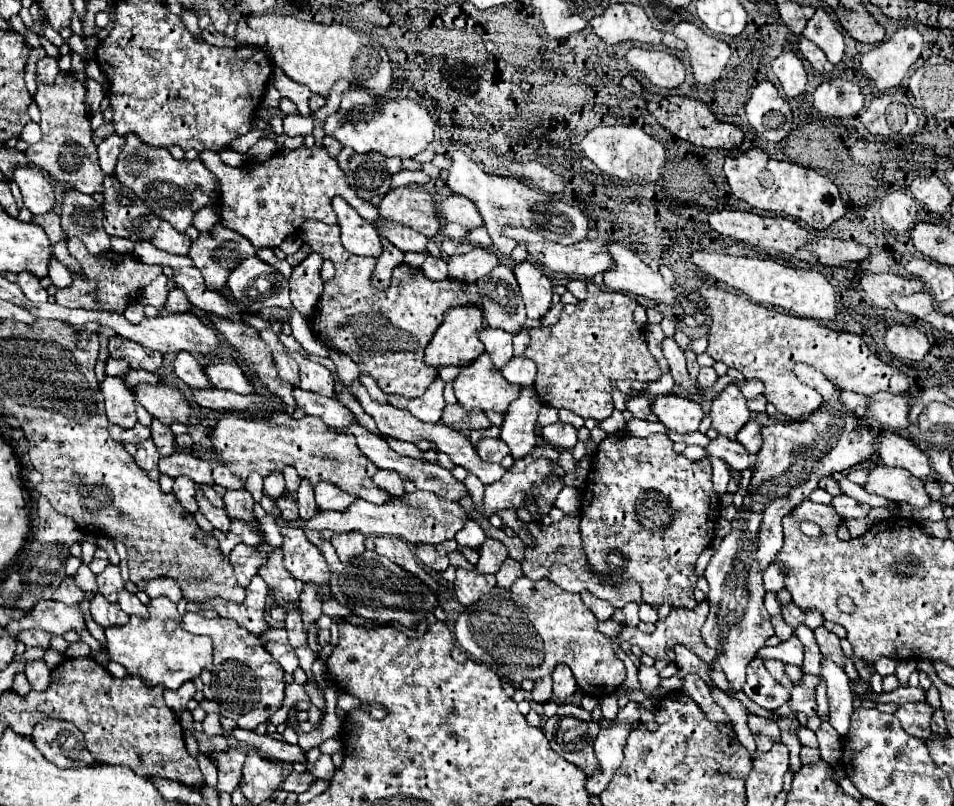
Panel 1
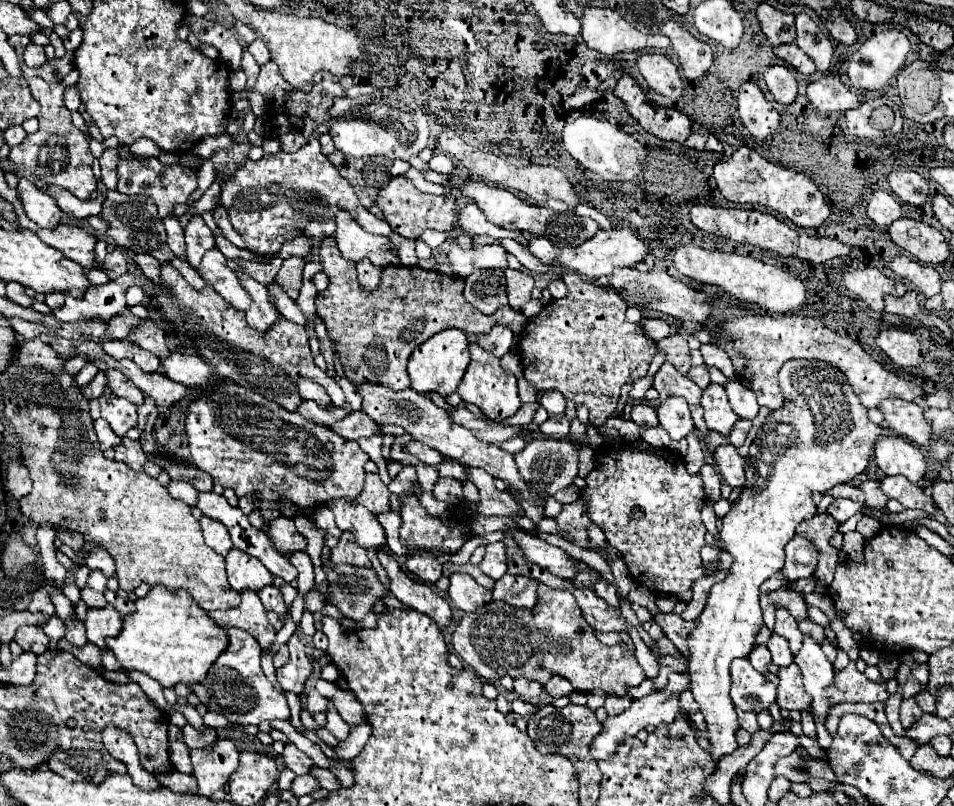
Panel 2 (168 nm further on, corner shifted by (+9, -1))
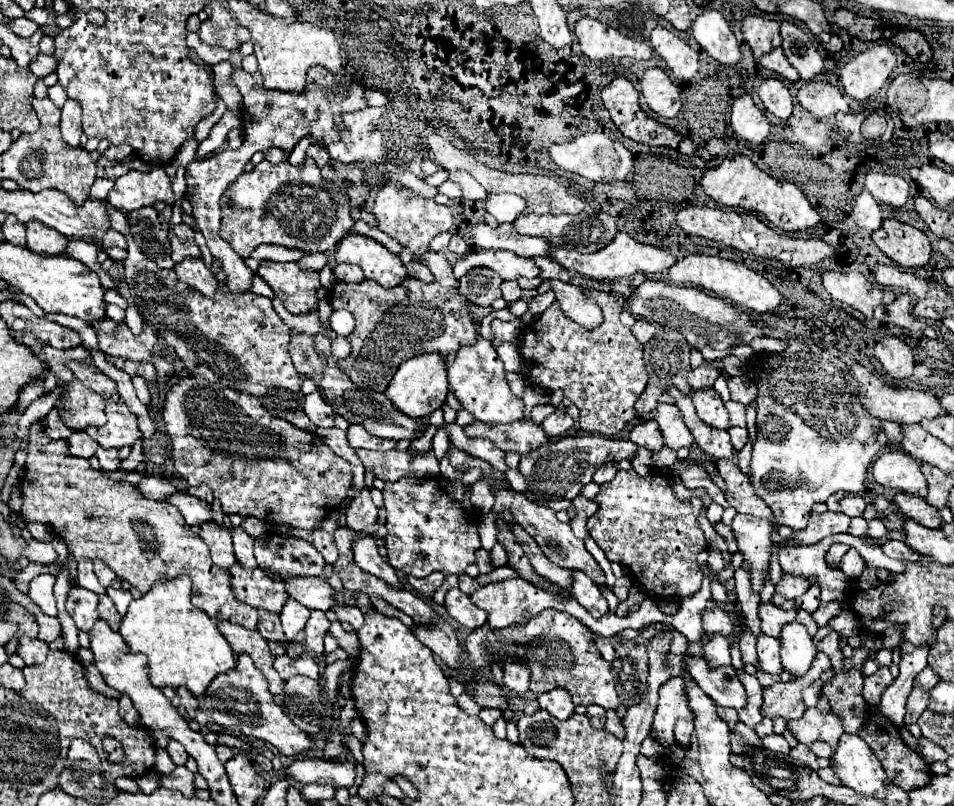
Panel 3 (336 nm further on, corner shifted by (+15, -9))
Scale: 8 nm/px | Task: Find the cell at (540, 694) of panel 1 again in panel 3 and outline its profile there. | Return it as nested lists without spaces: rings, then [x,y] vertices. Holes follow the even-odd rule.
[[[506,665],[504,667],[504,685],[508,691],[524,697],[528,693],[528,679],[530,671],[522,665]]]

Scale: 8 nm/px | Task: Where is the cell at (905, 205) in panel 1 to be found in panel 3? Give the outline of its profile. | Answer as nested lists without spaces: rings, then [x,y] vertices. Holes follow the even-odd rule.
[[[868,191],[858,195],[858,199],[854,203],[854,209],[852,209],[852,217],[854,217],[856,225],[866,229],[868,233],[878,231],[882,227],[882,221],[884,221],[880,205],[876,203],[876,199]]]

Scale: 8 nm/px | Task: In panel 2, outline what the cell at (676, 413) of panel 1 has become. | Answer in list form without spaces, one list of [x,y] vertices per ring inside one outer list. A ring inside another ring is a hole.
[[[668,397],[658,407],[658,419],[660,419],[660,425],[668,431],[672,441],[684,439],[694,429],[688,403],[682,397]]]

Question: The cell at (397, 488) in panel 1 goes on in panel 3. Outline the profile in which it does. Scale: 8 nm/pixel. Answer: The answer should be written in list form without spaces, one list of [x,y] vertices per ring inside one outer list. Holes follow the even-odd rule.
[[[364,487],[358,497],[350,503],[346,509],[346,527],[354,531],[364,531],[366,527],[374,525],[378,521],[378,509],[372,503],[370,491]]]

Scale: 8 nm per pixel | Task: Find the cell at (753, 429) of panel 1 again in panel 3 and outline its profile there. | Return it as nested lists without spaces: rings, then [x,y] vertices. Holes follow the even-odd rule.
[[[730,427],[728,433],[730,433],[730,437],[732,437],[732,447],[734,447],[736,451],[740,451],[740,449],[746,445],[746,441],[748,441],[748,429]]]

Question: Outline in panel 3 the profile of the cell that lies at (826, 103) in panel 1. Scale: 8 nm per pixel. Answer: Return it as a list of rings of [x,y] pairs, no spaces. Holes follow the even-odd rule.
[[[810,81],[798,89],[798,103],[816,119],[830,117],[838,111],[850,113],[850,107],[838,87],[826,81]]]

